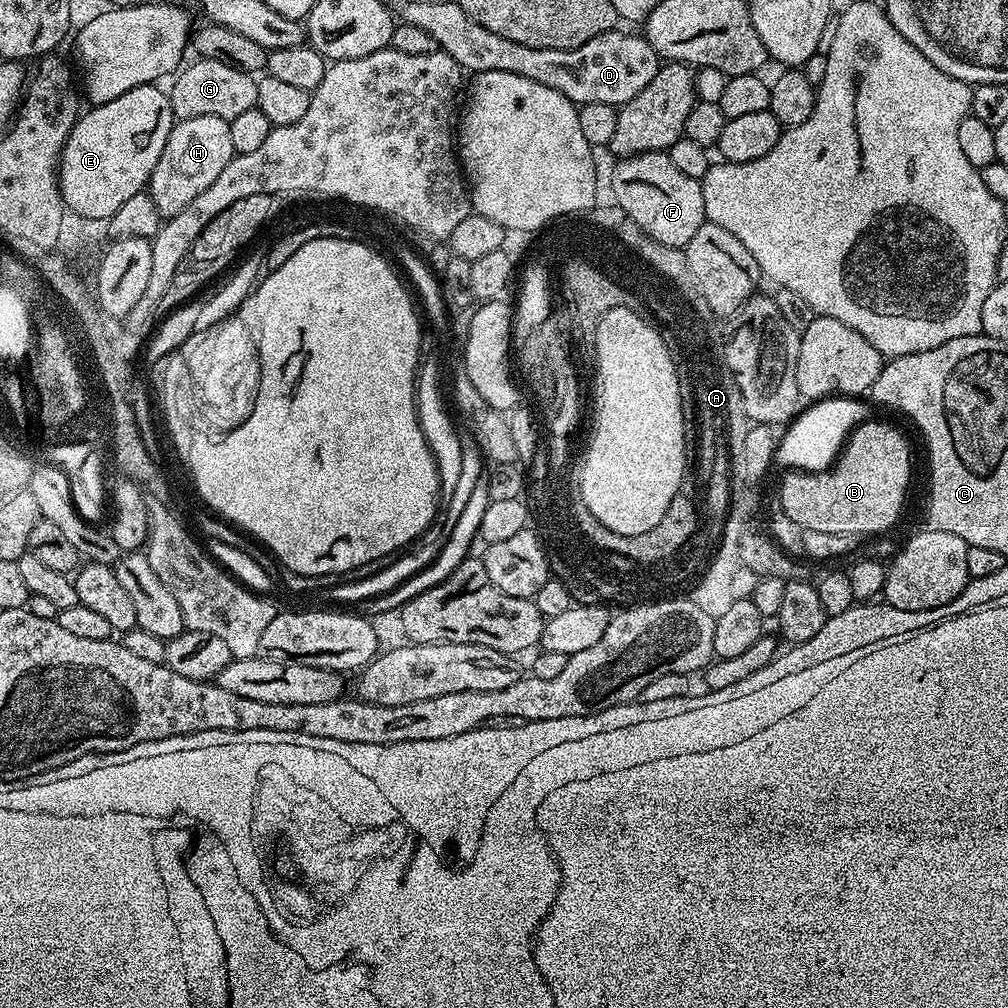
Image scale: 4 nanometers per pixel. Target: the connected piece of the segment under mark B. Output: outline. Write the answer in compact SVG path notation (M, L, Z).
M894 421L870 423L855 433L852 453L837 472L789 475L784 500L792 511L791 519L815 532L839 534L859 542L897 535L895 532L908 520L912 499L918 496L918 464L912 461L908 440Z

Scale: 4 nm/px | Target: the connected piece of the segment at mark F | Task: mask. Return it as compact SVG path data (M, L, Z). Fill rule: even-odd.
M667 151L639 152L637 156L626 156L612 172L612 196L614 204L622 210L627 209L632 216L647 228L648 232L669 244L680 244L680 241L690 241L698 228L704 224L704 199L702 198L702 183L694 178L686 178L670 162Z

